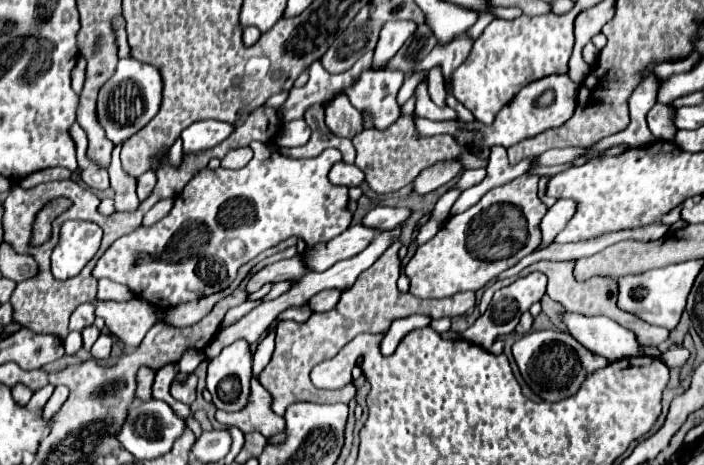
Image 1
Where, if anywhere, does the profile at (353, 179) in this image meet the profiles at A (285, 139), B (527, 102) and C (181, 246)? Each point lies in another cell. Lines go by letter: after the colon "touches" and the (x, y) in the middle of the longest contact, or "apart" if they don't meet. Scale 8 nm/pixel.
A: apart
B: apart
C: touches (330, 181)

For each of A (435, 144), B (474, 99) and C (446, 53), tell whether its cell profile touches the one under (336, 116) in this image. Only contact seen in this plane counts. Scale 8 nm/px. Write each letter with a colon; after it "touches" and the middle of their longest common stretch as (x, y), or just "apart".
A: touches (357, 134)
B: apart
C: apart

